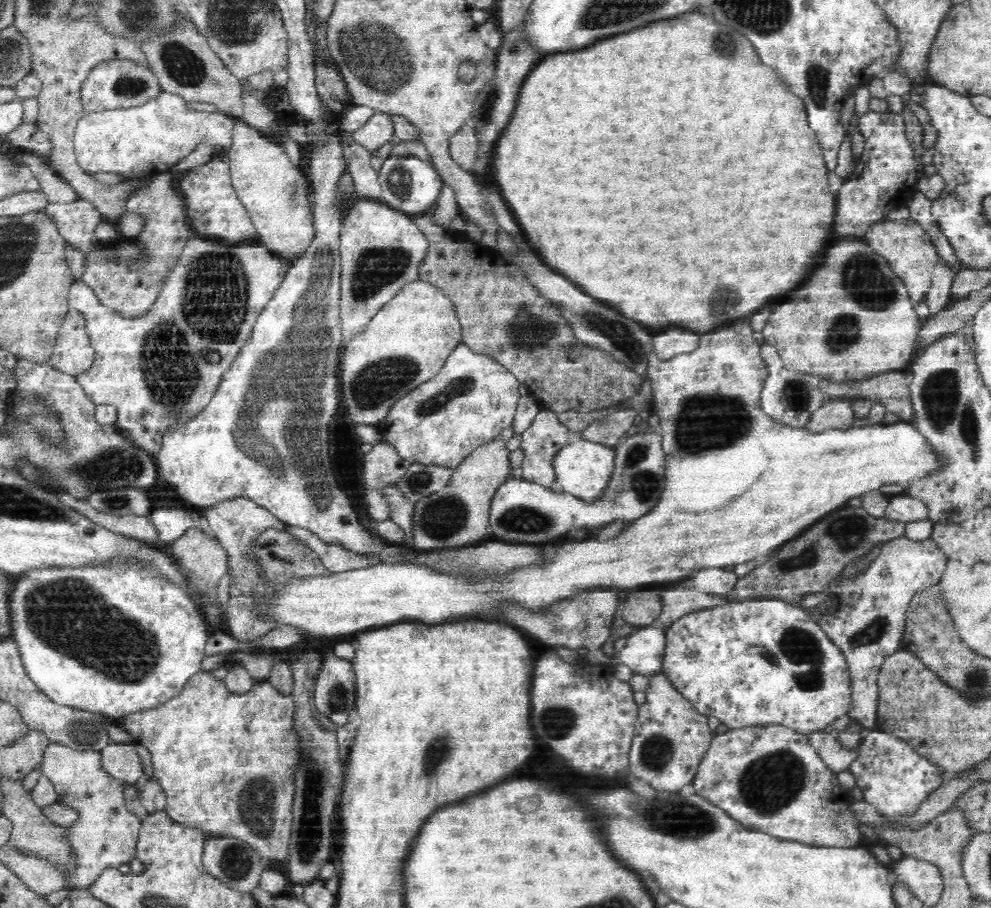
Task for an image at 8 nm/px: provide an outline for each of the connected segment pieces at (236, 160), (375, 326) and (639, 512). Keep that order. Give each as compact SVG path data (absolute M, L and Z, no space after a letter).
M234 118L229 171L237 197L256 229L256 240L286 264L306 252L316 234L313 204L306 195L310 184L306 175L292 164L283 146L277 146L248 123Z
M420 279L409 282L360 334L343 344L340 390L350 418L355 424L378 426L396 401L440 372L461 340L460 321L452 301L430 283Z
M651 429L646 433L627 436L624 442L620 442L620 444L617 442L612 448L614 448L615 454L612 478L609 479L608 486L605 487L604 495L601 495L596 503L584 502L583 499L576 498L572 494L564 493L559 489L548 489L548 487L531 480L508 477L504 484L496 490L495 498L492 500L489 528L487 529L488 537L502 538L508 542L552 542L572 530L580 531L580 528L608 526L618 520L622 520L625 523L625 529L627 529L639 518L646 516L646 513L651 512L658 504L665 487L666 455L663 451L661 433Z

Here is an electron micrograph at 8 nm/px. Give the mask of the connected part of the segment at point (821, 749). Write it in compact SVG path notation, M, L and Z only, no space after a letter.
M817 730L815 733L807 734L807 737L826 767L836 774L848 770L852 762L858 758L858 748L845 749L834 732Z

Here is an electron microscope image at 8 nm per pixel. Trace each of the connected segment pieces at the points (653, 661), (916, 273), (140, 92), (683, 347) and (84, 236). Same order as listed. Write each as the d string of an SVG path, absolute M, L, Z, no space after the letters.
M655 623L634 632L614 656L606 656L601 649L590 649L584 659L593 664L605 663L612 668L617 664L626 664L633 673L650 676L663 670L665 636L665 628Z
M909 218L877 222L871 226L862 239L888 261L892 271L904 282L914 306L925 300L928 289L932 286L932 273L938 265L939 254L931 238L916 221Z
M118 59L106 61L91 71L84 80L83 88L79 94L82 98L85 113L140 106L148 100L156 98L162 92L159 79L151 70L146 65L140 65L140 63L134 61Z
M666 330L656 334L653 340L653 350L660 359L669 359L677 354L689 353L699 345L699 335L692 331Z
M80 197L71 203L49 202L44 211L56 223L67 244L82 251L84 256L102 243L93 230L95 224L104 220L104 217L87 199Z

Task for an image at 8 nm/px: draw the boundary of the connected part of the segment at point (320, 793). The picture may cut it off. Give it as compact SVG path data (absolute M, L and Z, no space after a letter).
M297 645L293 653L288 658L290 668L293 674L293 691L291 697L294 703L294 716L292 717L293 731L299 742L300 758L298 768L294 771L294 796L292 801L292 838L290 839L288 848L288 873L287 878L294 891L298 891L302 886L306 886L313 880L318 879L320 869L326 862L334 861L332 854L335 854L332 843L332 827L330 827L330 818L336 810L336 802L339 802L345 776L345 763L340 760L340 749L337 743L337 727L327 716L316 708L314 702L315 682L317 676L323 667L326 656L316 651L306 651L300 645Z

